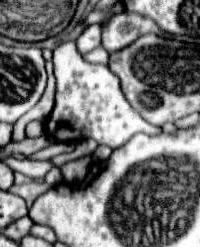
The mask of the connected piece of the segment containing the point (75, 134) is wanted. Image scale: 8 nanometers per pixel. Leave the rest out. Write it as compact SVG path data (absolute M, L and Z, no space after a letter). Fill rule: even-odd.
M62 42L54 50L54 74L56 74L56 104L46 118L46 134L52 136L56 142L78 142L82 138L92 138L98 144L106 144L110 148L120 148L126 144L134 134L160 134L158 126L148 124L124 98L120 90L120 80L110 72L104 64L90 64L86 62L76 44ZM100 84L108 84L100 86Z

